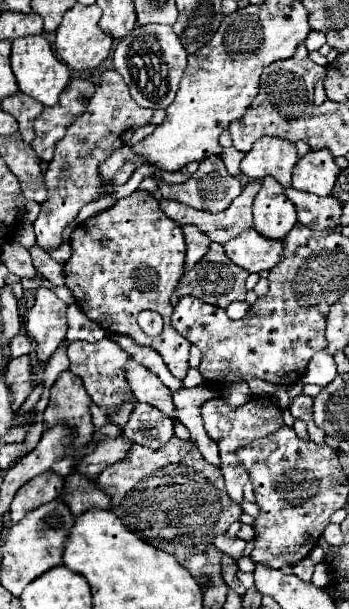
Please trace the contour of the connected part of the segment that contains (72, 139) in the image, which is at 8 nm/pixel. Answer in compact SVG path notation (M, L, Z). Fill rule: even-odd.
M107 69L101 73L99 83L95 85L95 93L87 105L87 111L79 115L69 127L65 137L55 147L55 157L45 165L45 187L47 187L47 201L41 203L41 213L35 219L35 235L37 243L43 249L59 247L61 245L61 231L67 223L71 223L79 209L103 193L109 193L113 183L105 181L99 173L101 161L111 157L113 151L121 149L129 143L131 135L147 125L153 117L153 109L139 107L129 93L127 83L115 69Z

